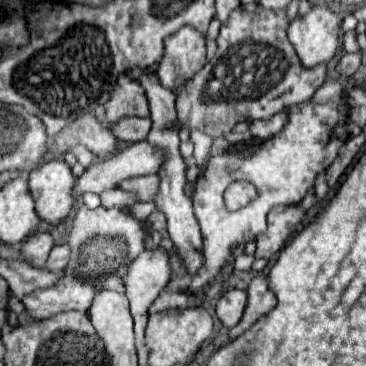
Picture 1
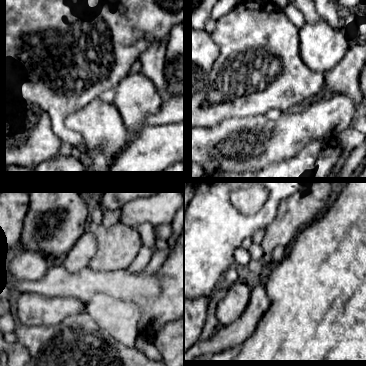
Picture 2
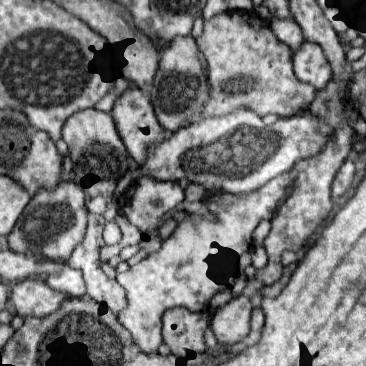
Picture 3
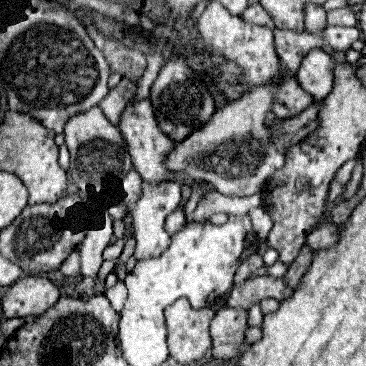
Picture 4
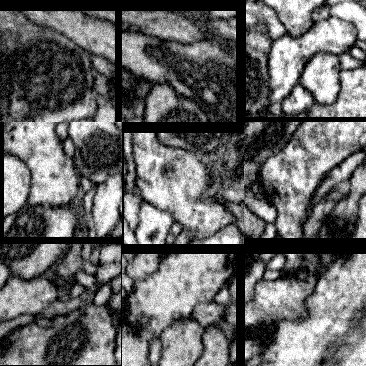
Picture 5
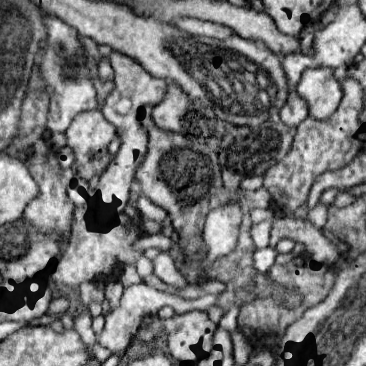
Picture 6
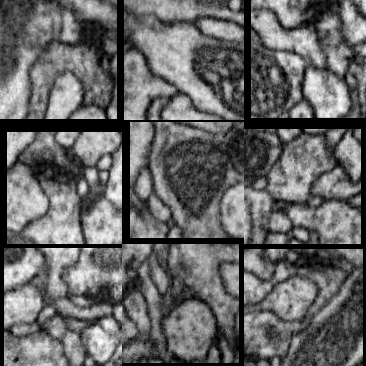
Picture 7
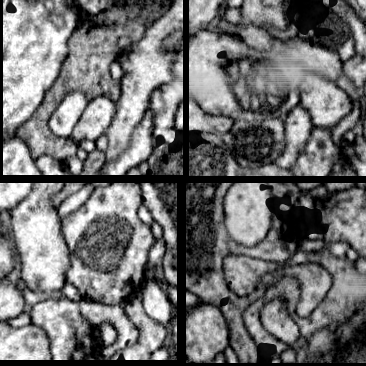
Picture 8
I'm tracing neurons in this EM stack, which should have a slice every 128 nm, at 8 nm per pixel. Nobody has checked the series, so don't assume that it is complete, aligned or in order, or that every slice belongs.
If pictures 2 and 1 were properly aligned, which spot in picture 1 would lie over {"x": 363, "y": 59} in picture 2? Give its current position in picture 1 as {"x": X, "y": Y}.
{"x": 355, "y": 66}

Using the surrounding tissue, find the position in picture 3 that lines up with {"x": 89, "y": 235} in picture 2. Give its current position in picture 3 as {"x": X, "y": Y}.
{"x": 89, "y": 225}

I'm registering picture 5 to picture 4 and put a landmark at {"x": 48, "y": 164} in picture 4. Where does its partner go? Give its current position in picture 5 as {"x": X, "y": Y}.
{"x": 51, "y": 156}

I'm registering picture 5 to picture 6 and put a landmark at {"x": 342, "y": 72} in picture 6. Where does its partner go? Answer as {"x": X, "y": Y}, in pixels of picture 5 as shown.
{"x": 344, "y": 66}

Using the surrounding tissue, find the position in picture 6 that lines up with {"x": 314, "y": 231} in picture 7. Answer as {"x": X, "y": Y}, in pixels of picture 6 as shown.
{"x": 320, "y": 224}

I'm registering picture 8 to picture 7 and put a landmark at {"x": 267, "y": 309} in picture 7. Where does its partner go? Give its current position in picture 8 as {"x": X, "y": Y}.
{"x": 274, "y": 301}

